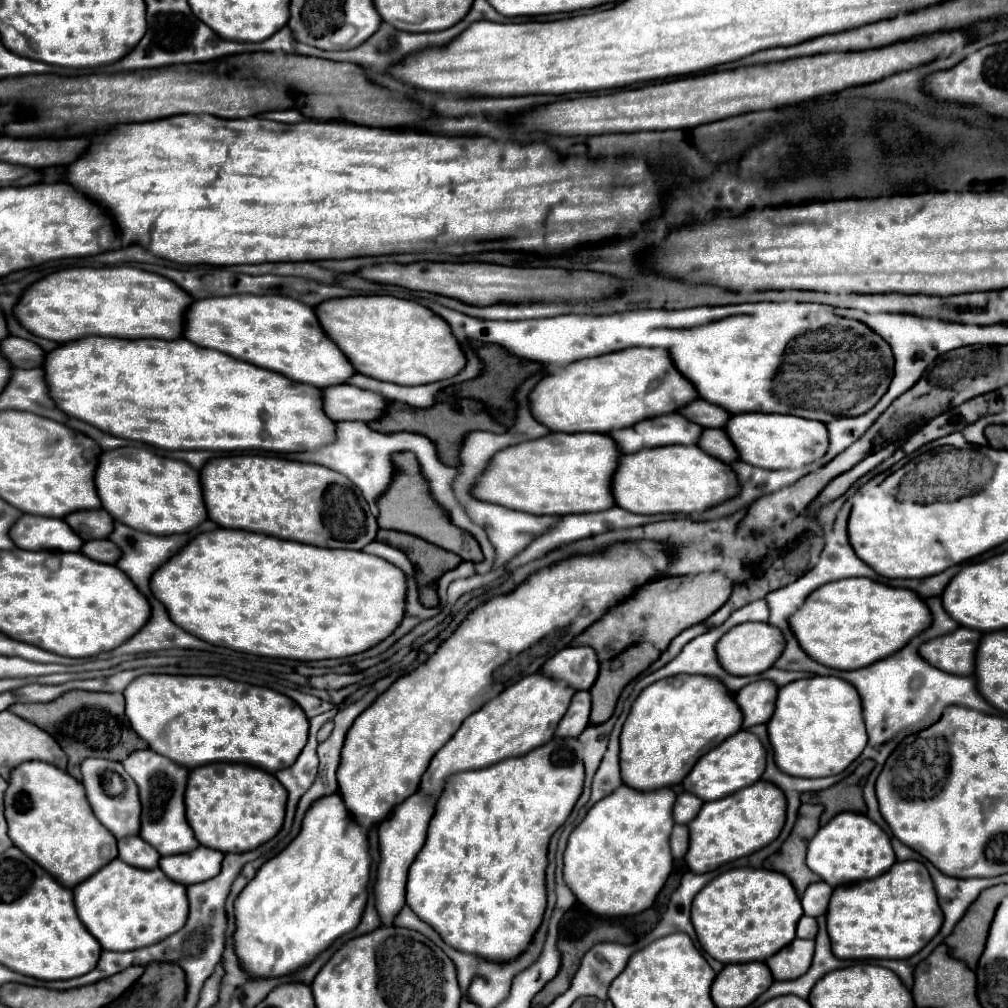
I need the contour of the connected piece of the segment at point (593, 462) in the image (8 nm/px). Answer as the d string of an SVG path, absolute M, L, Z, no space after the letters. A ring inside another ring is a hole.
M552 432L546 438L510 446L494 456L490 470L478 478L474 496L484 502L494 502L512 510L530 514L582 514L602 512L614 506L610 490L620 450L608 434L560 434Z

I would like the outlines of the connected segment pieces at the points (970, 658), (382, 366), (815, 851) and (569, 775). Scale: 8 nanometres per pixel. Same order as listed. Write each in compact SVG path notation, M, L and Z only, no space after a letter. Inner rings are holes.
M958 628L952 634L934 638L920 646L922 658L944 672L970 676L974 674L974 656L982 634L970 628Z
M350 296L322 302L314 310L326 334L342 346L342 352L360 374L400 386L420 386L454 378L466 368L466 354L448 322L412 300Z
M842 812L836 818L832 818L826 826L822 826L818 834L808 842L806 854L806 866L832 888L876 878L884 874L894 862L896 858L888 834L868 816L854 812Z
M552 738L552 742L548 742L546 746L540 746L538 750L534 750L522 758L508 758L506 762L498 762L494 766L488 766L486 770L472 770L472 772L468 770L462 774L454 774L454 778L450 778L450 782L446 782L446 794L442 794L442 798L436 802L436 812L430 820L426 842L408 872L406 904L410 906L410 910L420 920L430 924L440 934L440 938L454 950L482 956L488 962L508 962L508 960L518 958L522 954L522 950L532 946L532 938L544 920L544 912L546 912L546 880L544 880L544 876L546 876L546 866L548 866L546 856L548 856L550 838L570 816L576 800L580 798L582 784L584 784L582 744L576 738L568 738L568 740Z

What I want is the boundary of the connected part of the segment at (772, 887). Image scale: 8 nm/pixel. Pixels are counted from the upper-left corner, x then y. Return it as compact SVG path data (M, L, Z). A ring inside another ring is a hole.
M732 868L710 880L692 902L698 942L722 964L764 962L796 938L796 924L802 914L792 882L784 874L764 868Z

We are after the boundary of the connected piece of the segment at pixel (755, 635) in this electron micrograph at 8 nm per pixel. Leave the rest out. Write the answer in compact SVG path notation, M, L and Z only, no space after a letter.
M746 622L746 624L738 624L736 628L732 628L720 638L718 660L722 662L722 666L726 666L726 670L738 676L762 674L780 658L780 654L784 652L784 646L786 646L784 634L776 626L768 622Z

